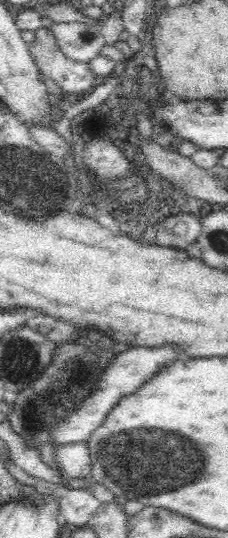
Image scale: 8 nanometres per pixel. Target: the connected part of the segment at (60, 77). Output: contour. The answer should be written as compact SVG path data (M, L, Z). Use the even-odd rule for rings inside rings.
M45 27L34 30L34 42L28 45L28 51L38 73L50 78L62 92L79 94L89 91L96 84L88 63L66 58L56 47L54 34Z

